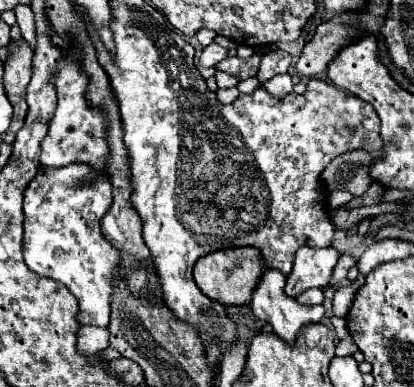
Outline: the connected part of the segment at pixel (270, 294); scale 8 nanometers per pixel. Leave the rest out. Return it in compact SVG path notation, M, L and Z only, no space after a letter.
M264 269L264 275L260 277L260 281L258 281L258 285L252 293L250 309L258 319L270 323L278 337L282 337L286 343L292 345L292 341L296 339L296 333L300 331L300 327L308 325L310 321L322 321L324 307L322 305L314 305L314 307L300 305L296 299L292 299L284 293L284 285L286 285L286 275L284 273L276 271L276 269Z

